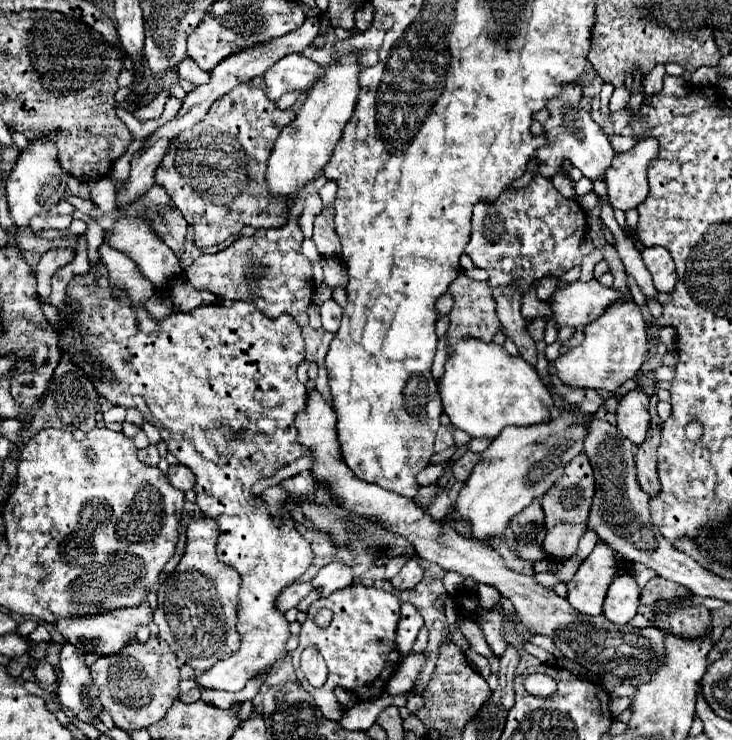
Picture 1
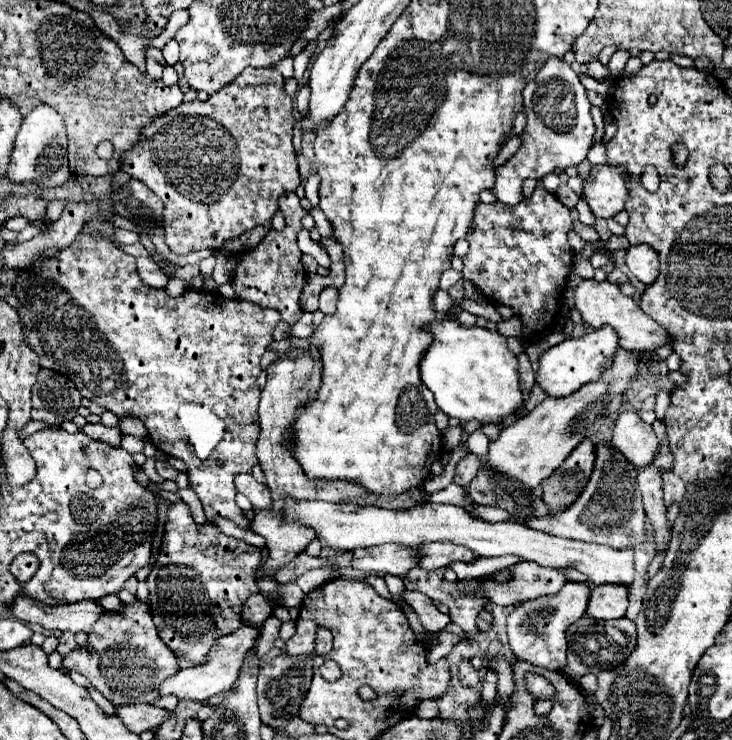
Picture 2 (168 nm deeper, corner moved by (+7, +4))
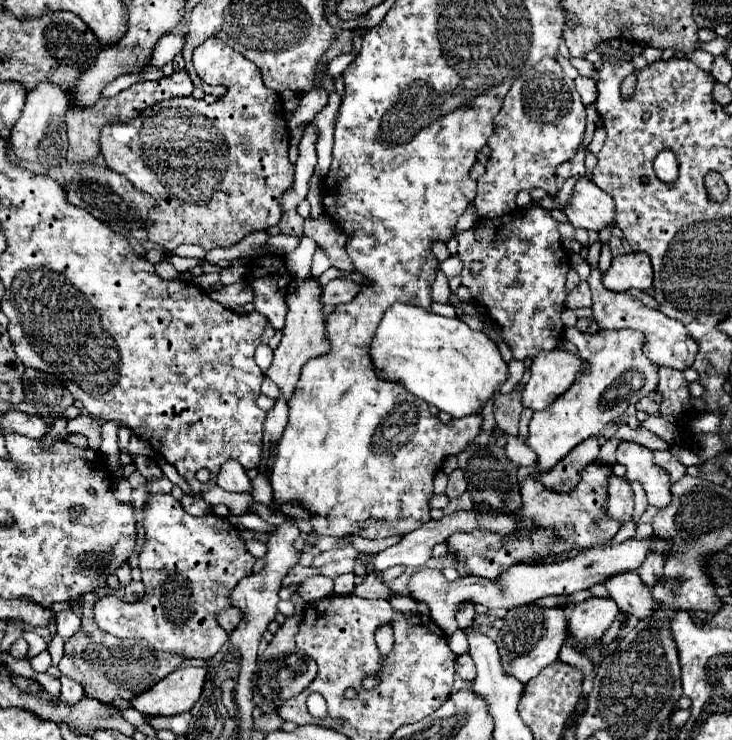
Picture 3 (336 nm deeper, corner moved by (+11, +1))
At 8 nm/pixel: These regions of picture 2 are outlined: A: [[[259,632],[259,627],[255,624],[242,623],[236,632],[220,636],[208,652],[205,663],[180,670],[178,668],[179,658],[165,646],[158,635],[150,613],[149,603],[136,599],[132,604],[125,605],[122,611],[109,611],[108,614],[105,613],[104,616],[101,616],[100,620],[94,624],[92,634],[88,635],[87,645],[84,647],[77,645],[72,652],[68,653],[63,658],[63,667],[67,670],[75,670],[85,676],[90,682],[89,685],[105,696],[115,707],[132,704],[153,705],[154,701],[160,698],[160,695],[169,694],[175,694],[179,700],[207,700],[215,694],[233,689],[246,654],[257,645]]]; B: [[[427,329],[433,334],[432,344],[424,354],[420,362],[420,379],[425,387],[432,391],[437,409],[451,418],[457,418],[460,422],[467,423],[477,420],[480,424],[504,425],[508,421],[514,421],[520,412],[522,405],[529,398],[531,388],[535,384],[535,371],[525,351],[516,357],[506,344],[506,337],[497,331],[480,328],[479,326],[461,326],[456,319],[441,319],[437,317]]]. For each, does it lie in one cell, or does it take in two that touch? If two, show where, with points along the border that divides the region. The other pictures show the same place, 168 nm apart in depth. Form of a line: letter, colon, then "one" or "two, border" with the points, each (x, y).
A: two, border (178, 668), (173, 675), (167, 677), (158, 686), (160, 694)
B: two, border (517, 357), (520, 387), (525, 400)

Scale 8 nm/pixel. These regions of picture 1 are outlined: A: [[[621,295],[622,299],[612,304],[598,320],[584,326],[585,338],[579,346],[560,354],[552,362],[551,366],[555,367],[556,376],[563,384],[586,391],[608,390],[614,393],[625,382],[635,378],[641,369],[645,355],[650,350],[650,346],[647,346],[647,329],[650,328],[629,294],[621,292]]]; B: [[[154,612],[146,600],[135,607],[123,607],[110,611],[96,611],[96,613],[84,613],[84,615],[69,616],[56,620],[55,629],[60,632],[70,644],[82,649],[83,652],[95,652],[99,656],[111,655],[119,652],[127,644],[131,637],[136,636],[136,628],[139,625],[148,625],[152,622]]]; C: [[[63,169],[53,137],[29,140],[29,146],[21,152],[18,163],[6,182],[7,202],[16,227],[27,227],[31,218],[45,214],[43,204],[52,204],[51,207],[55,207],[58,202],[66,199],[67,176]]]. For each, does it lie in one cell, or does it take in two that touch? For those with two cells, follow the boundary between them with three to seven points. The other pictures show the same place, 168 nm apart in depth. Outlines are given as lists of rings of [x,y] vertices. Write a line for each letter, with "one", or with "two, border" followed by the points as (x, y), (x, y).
A: one
B: one
C: one

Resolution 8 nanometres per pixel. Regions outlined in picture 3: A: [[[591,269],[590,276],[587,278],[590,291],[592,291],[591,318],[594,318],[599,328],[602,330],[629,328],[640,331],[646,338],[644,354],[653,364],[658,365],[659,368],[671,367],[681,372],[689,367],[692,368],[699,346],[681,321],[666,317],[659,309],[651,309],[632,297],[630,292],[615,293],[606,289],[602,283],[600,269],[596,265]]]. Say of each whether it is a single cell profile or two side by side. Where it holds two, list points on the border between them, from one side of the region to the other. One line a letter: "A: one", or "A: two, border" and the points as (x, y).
A: one

